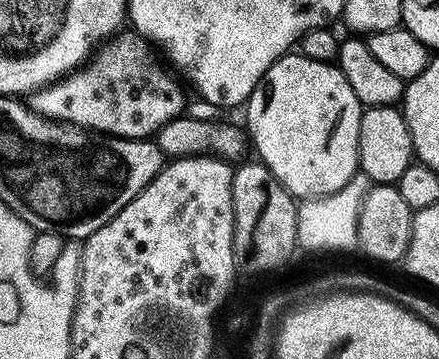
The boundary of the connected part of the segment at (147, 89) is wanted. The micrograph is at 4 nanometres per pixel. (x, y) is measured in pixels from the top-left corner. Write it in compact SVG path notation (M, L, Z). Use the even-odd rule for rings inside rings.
M131 29L120 30L82 67L48 87L30 92L29 106L47 119L72 123L91 133L114 135L124 141L146 140L185 111L180 80L161 59L159 64L158 58L156 48L142 35L136 35Z

